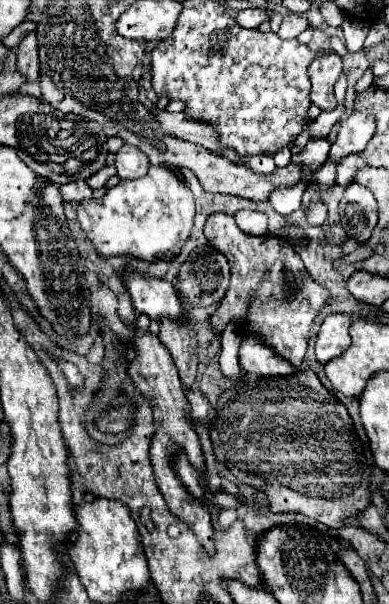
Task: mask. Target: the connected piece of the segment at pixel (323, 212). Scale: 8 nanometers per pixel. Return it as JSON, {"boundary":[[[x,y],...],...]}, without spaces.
{"boundary":[[[321,201],[311,203],[311,205],[307,207],[305,215],[307,215],[307,223],[309,223],[309,225],[323,225],[325,219],[327,219],[327,205],[321,203]]]}

